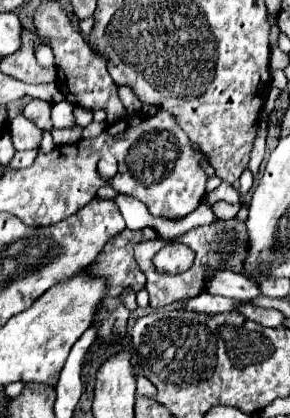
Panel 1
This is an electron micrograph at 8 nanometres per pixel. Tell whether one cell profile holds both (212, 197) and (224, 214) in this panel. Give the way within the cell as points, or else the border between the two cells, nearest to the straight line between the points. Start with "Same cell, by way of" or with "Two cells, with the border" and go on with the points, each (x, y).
Two cells, with the border (213, 205), (220, 201), (225, 201), (232, 205), (238, 204), (241, 201)

